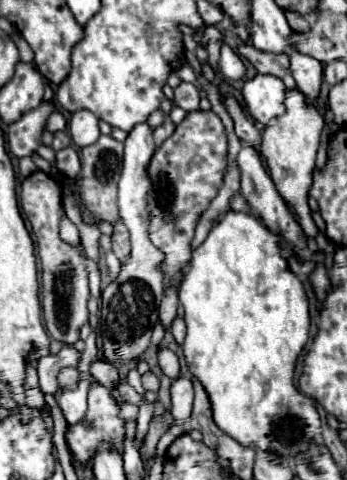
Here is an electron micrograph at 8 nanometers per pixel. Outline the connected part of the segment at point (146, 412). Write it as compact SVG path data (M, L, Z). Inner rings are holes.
M144 403L139 407L139 415L137 419L136 435L133 445L135 449L141 449L143 447L144 438L148 432L149 424L152 419L153 403Z

